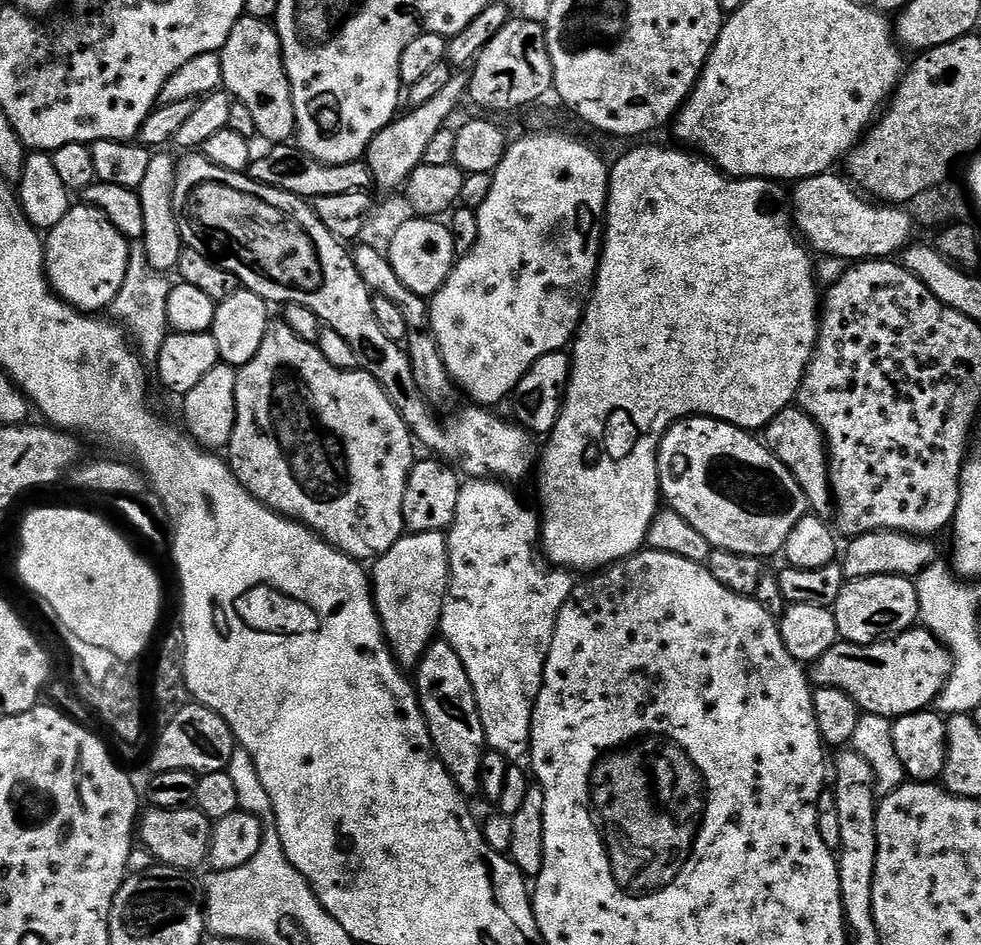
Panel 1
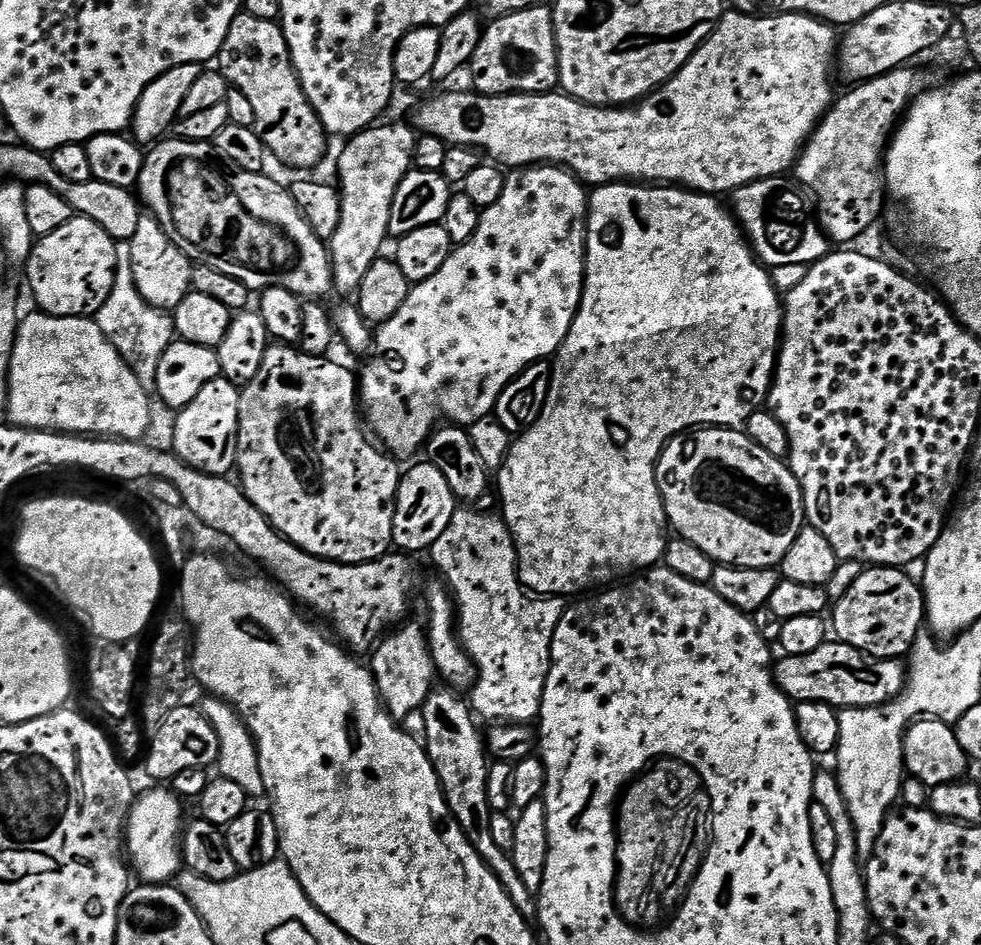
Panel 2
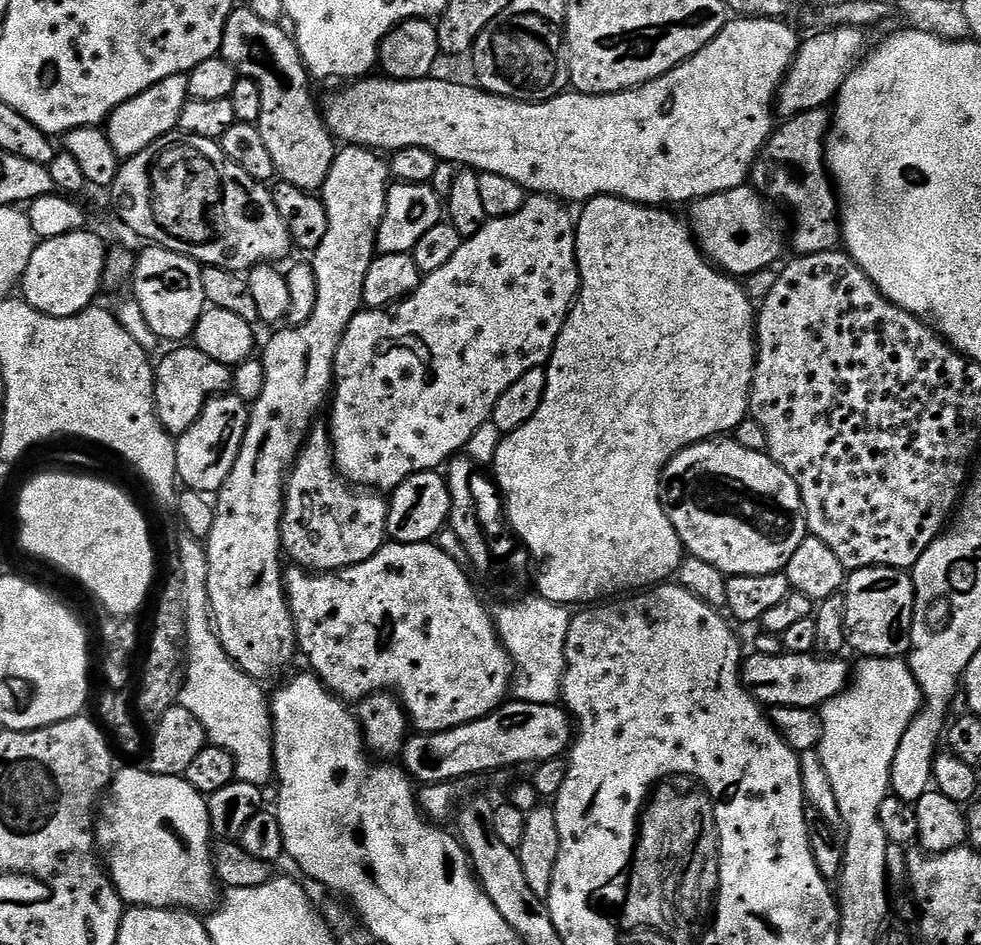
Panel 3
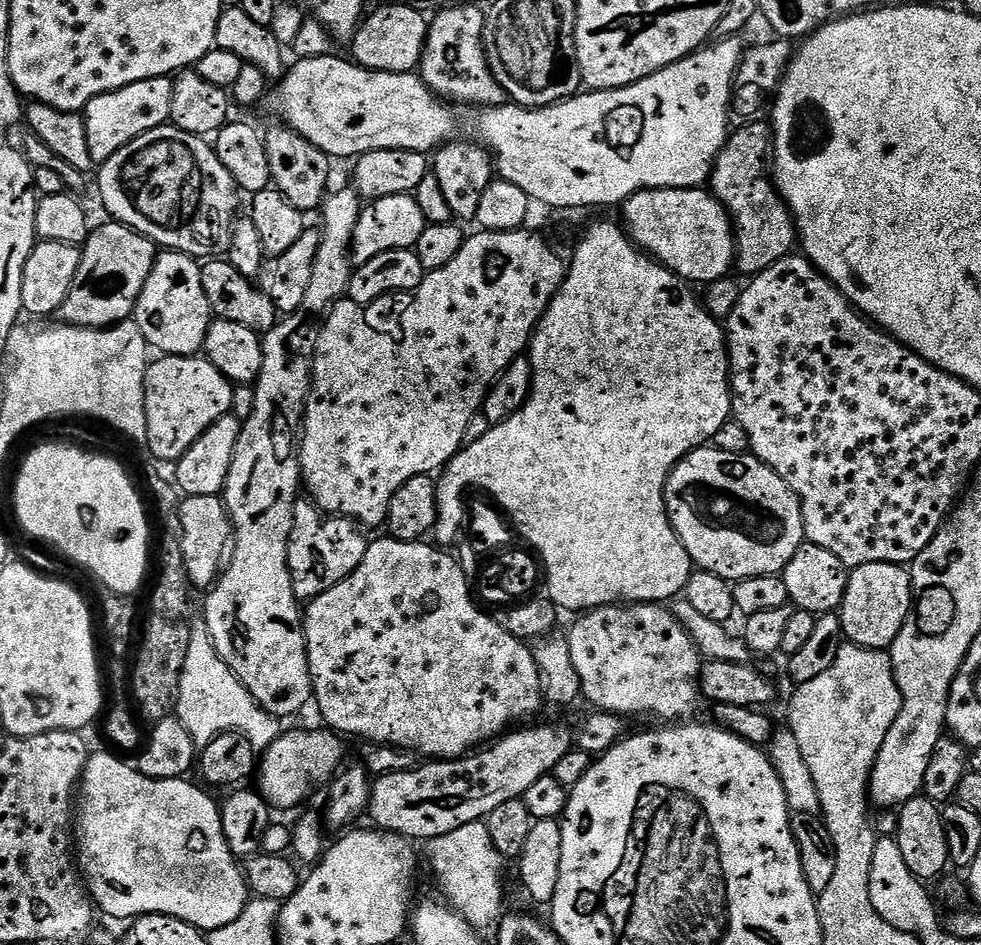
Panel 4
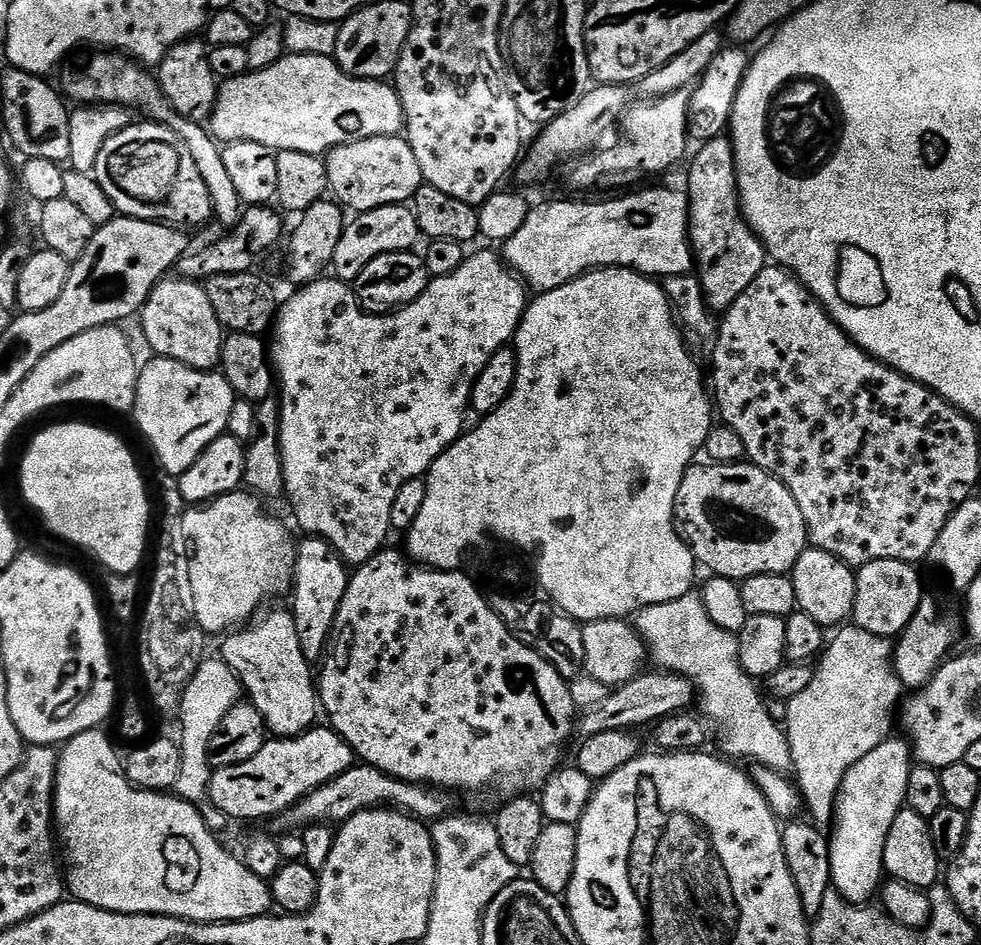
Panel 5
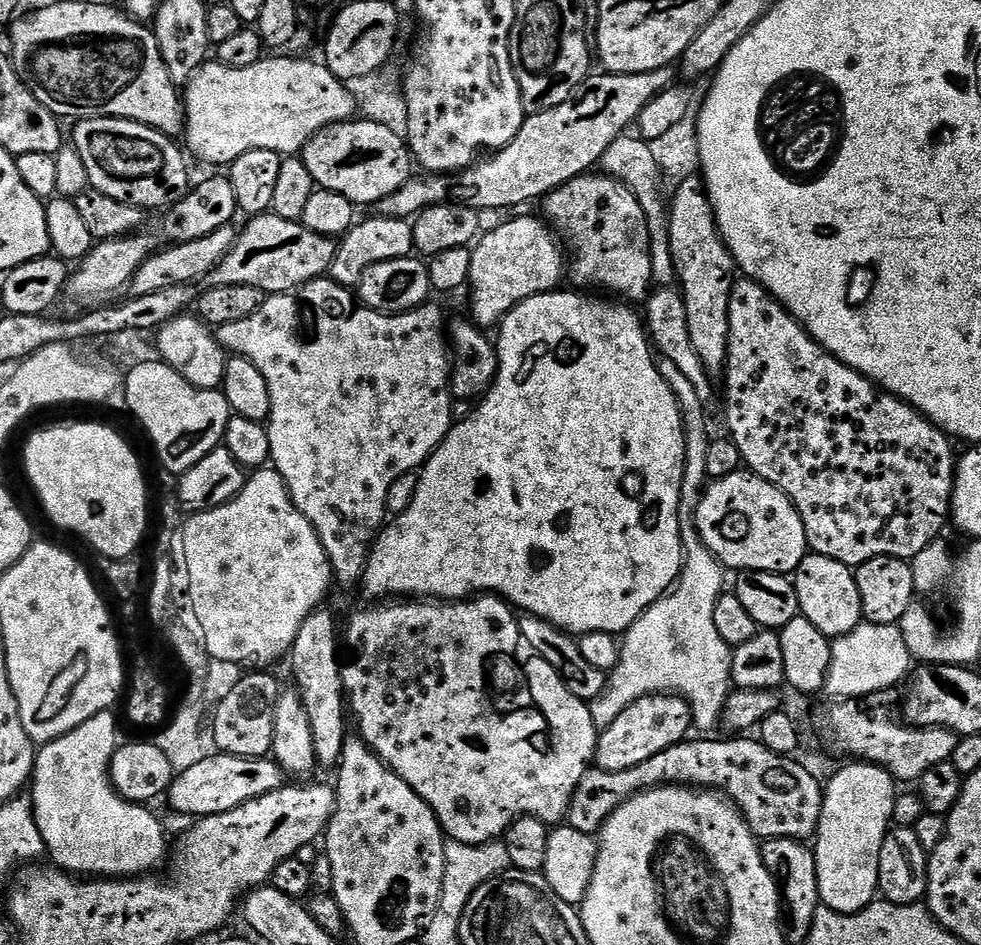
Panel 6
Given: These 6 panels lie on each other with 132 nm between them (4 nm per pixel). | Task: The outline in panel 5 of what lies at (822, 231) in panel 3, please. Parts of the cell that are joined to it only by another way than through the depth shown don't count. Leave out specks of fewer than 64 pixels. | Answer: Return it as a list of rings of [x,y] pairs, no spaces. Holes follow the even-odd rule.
[[[727,135],[713,140],[705,140],[699,145],[696,157],[688,168],[688,240],[692,244],[694,272],[698,277],[704,302],[713,313],[723,314],[758,278],[758,274],[769,263],[768,253],[763,242],[756,237],[748,221],[744,219],[744,210],[740,207],[740,192],[736,181],[736,155],[732,149],[731,139]]]

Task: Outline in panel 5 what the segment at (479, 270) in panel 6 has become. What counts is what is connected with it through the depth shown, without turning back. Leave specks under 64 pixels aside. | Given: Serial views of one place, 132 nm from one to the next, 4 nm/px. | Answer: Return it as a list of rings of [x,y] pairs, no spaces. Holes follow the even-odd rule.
[[[644,188],[641,192],[632,192],[629,196],[620,196],[617,200],[596,200],[587,204],[584,200],[552,200],[549,204],[540,204],[529,207],[526,220],[508,240],[502,244],[502,259],[533,293],[539,294],[558,290],[558,286],[566,286],[566,282],[577,280],[587,272],[595,272],[597,268],[631,268],[634,272],[641,272],[644,276],[665,278],[676,275],[689,275],[694,268],[692,244],[688,240],[688,194],[687,191],[676,188]]]

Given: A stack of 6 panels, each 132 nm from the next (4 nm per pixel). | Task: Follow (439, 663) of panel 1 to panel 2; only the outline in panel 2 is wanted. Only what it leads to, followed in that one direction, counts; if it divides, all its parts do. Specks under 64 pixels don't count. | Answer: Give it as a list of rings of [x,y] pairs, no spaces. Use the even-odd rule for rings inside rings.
[[[440,686],[426,698],[422,717],[424,716],[423,739],[426,741],[428,756],[432,760],[440,785],[444,788],[444,797],[458,826],[462,826],[466,838],[470,838],[470,846],[478,850],[478,854],[484,859],[486,866],[490,866],[498,882],[502,882],[506,894],[510,894],[510,902],[518,906],[523,916],[532,918],[538,912],[537,897],[526,886],[526,882],[522,882],[511,855],[503,852],[490,834],[490,818],[493,811],[490,806],[490,794],[486,792],[490,756],[486,751],[485,737],[476,729],[477,717],[469,701],[460,696],[463,695],[457,689]]]

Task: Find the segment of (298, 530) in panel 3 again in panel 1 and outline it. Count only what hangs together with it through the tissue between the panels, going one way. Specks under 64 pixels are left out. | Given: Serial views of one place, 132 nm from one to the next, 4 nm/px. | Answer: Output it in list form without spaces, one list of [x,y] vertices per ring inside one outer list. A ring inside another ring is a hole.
[[[273,323],[266,338],[262,338],[262,347],[258,349],[258,354],[254,354],[254,358],[250,358],[250,362],[246,362],[246,366],[236,373],[236,421],[234,434],[226,449],[226,460],[232,473],[243,488],[267,508],[280,513],[281,516],[287,516],[290,520],[300,521],[307,528],[317,532],[327,544],[333,544],[339,552],[345,552],[357,562],[375,562],[382,554],[386,554],[386,550],[390,550],[390,546],[394,546],[394,542],[398,542],[401,536],[405,535],[402,502],[406,494],[406,482],[410,478],[410,470],[414,463],[412,444],[414,445],[414,437],[402,414],[398,414],[394,402],[390,402],[382,386],[369,372],[339,368],[326,362],[316,344],[298,338],[298,334],[294,334],[294,330],[290,330],[286,323]]]

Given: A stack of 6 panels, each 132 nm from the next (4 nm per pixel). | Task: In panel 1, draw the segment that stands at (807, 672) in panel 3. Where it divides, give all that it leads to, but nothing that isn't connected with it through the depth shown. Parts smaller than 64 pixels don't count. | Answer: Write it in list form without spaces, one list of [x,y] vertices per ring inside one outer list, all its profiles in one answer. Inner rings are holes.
[[[913,626],[906,632],[878,640],[875,644],[837,642],[830,650],[826,650],[826,654],[822,654],[822,658],[810,665],[810,680],[816,688],[837,688],[850,694],[861,713],[897,718],[931,709],[937,703],[952,673],[952,662],[952,655],[935,634],[923,626]]]

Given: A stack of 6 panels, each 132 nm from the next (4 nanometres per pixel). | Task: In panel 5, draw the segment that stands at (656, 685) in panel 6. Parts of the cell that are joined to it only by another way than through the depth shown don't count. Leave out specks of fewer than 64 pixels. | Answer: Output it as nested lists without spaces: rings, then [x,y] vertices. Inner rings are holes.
[[[689,594],[674,602],[643,608],[634,627],[644,639],[644,647],[657,669],[685,676],[698,693],[698,708],[703,719],[721,728],[719,751],[725,757],[753,760],[753,765],[789,773],[792,755],[787,731],[781,721],[770,718],[765,697],[756,689],[757,681],[742,670],[738,654],[739,639],[710,622],[699,595]],[[736,704],[740,704],[736,708]],[[704,711],[704,712],[703,712]],[[735,712],[740,715],[736,720]],[[736,720],[736,721],[735,721]],[[716,723],[716,724],[715,724]],[[737,756],[737,757],[736,757]],[[740,759],[740,760],[739,760]]]

